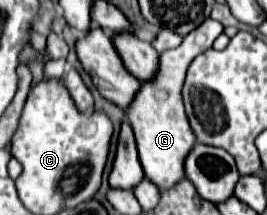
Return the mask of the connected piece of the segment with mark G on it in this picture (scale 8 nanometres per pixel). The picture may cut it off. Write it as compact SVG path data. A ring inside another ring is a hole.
M207 18L201 26L197 26L193 32L189 32L183 38L183 44L167 50L161 54L161 62L165 68L165 74L161 74L161 80L157 82L143 82L141 94L133 100L133 106L127 110L129 122L135 132L137 140L137 150L139 150L139 160L145 170L145 176L159 188L159 190L171 190L177 186L181 180L185 180L185 158L197 144L197 138L193 136L189 118L185 114L183 106L183 82L189 64L193 62L195 56L211 48L213 40L223 32L223 24Z

